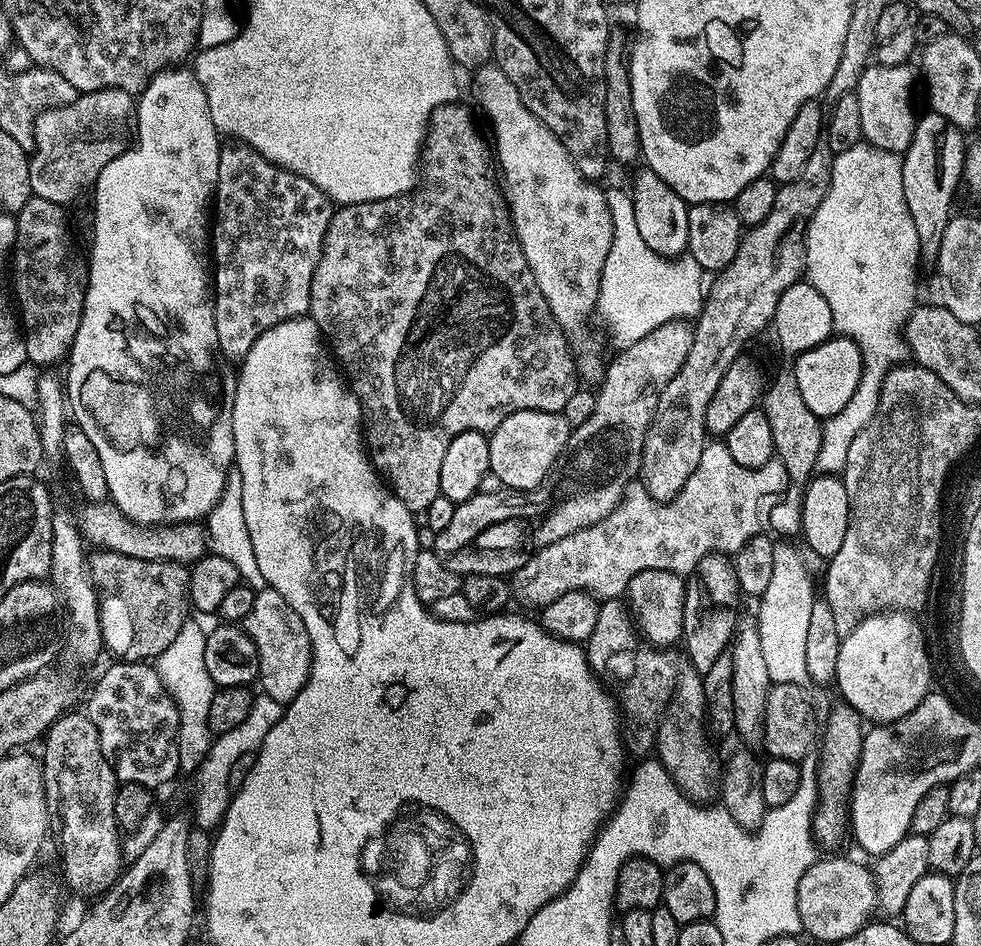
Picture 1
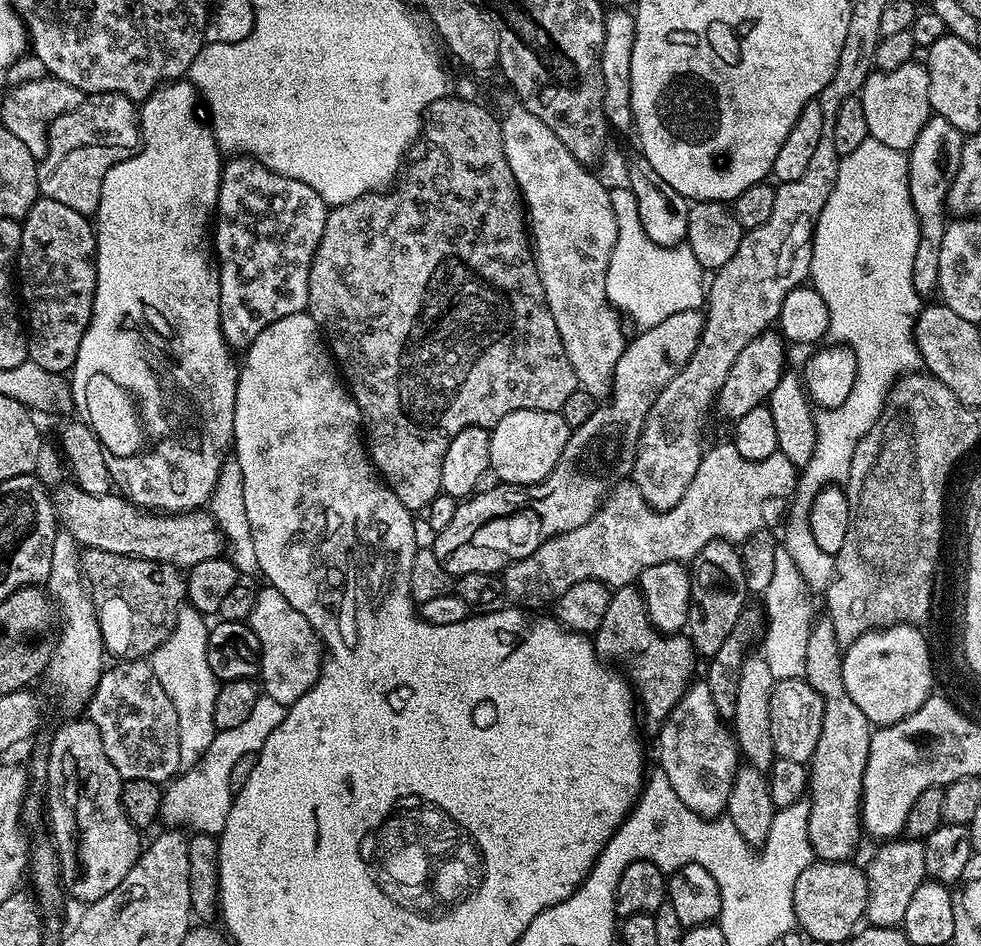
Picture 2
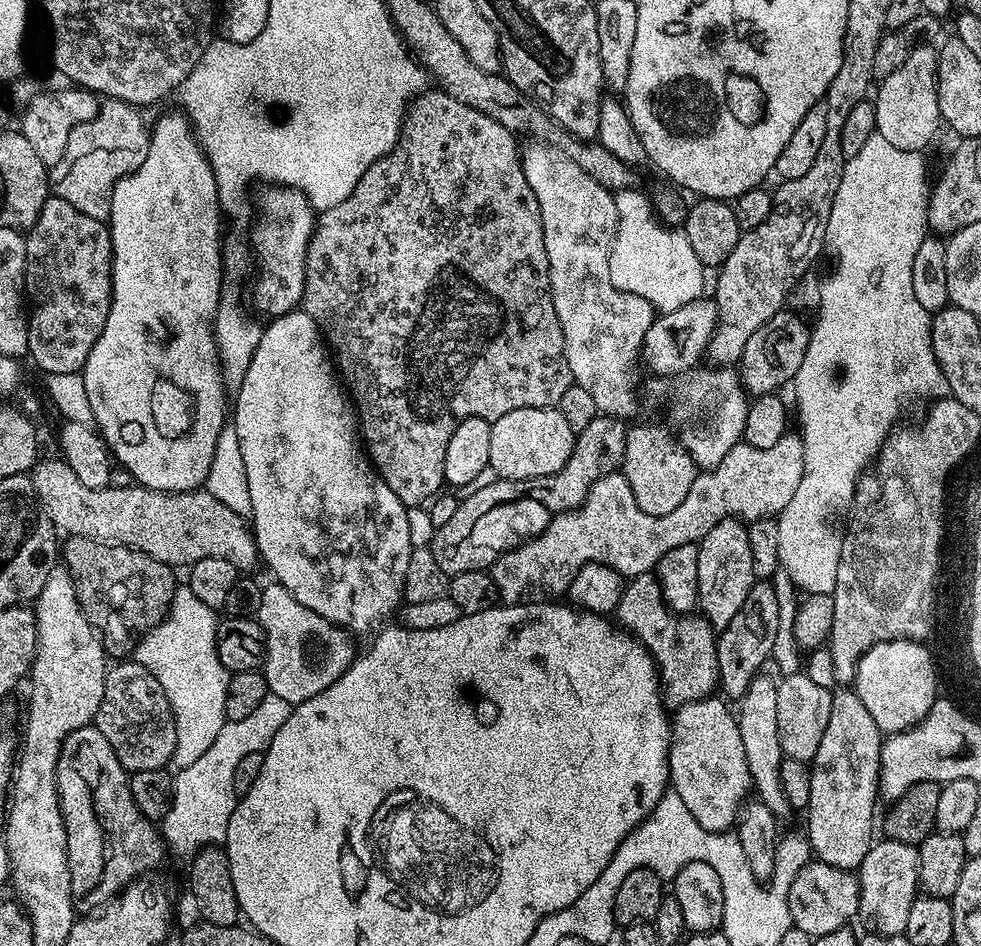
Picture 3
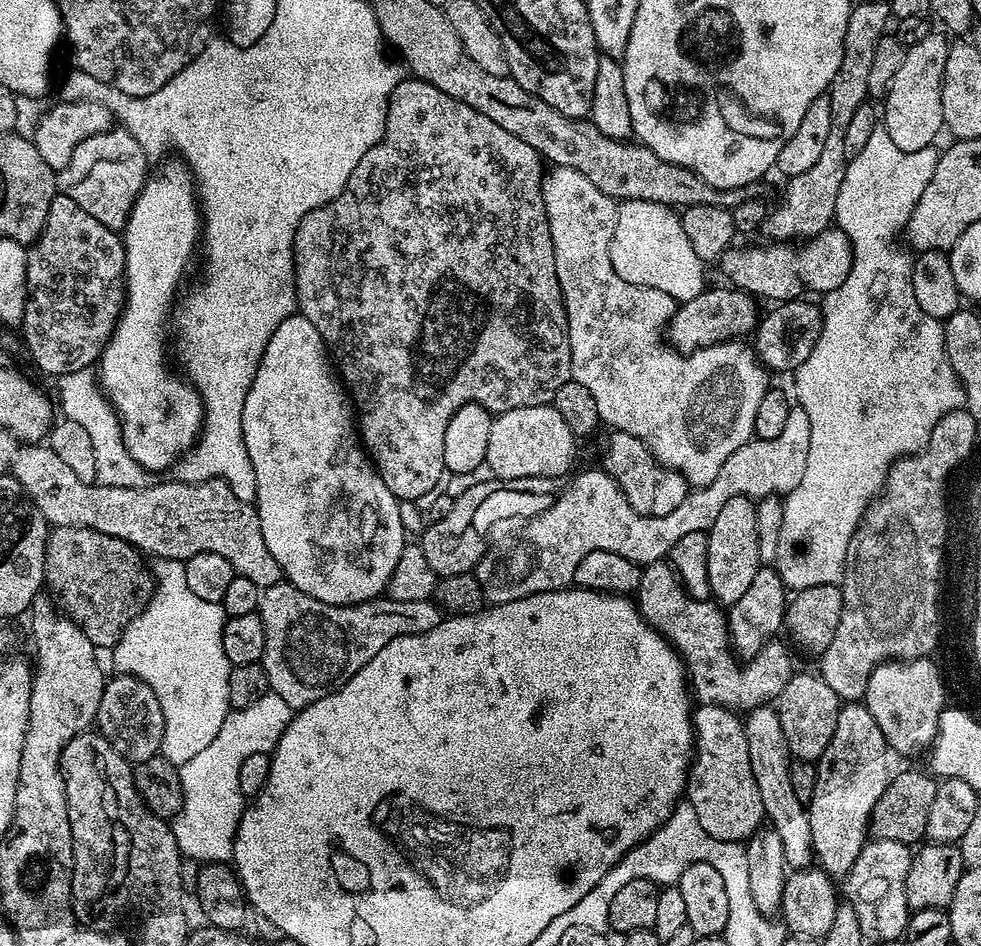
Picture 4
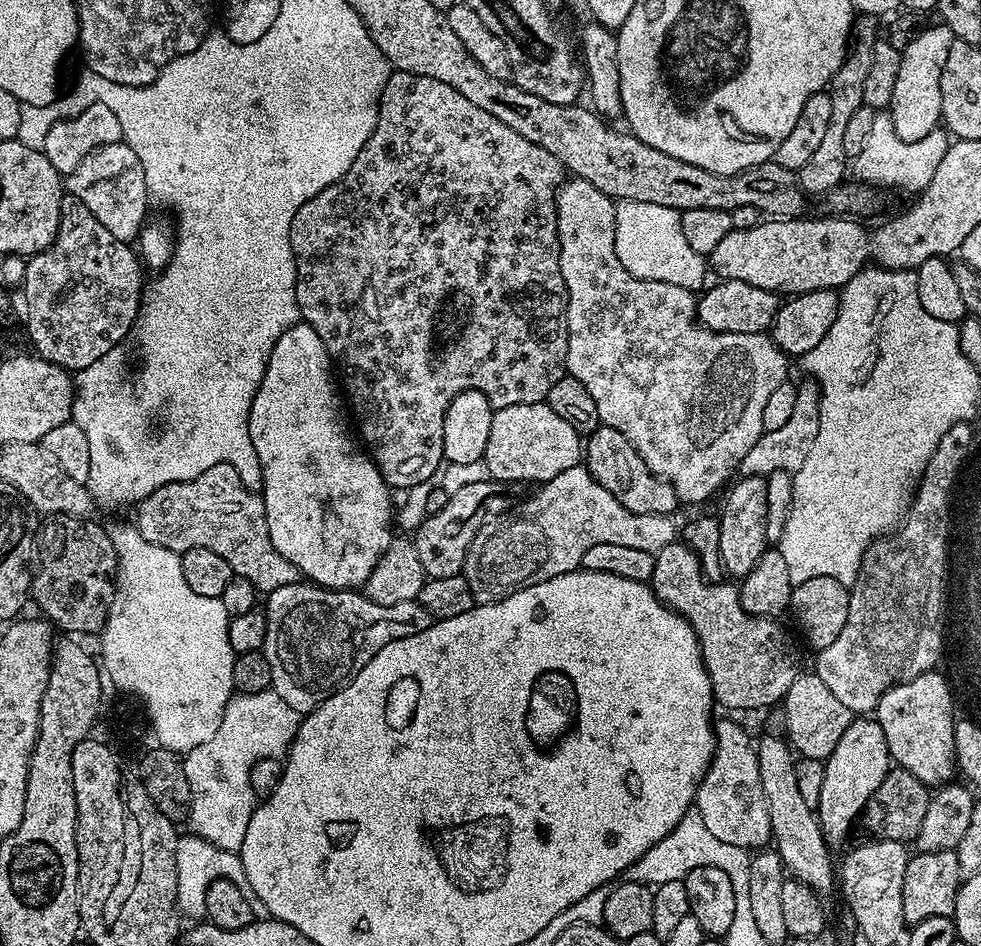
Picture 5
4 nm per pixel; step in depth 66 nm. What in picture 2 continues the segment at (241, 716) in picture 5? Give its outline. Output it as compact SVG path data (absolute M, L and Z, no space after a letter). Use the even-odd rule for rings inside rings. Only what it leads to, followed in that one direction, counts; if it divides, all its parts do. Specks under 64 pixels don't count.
M260 695L254 702L254 710L250 710L250 715L239 726L217 732L214 742L210 742L210 750L202 754L198 763L177 775L163 789L159 819L165 820L168 826L190 828L188 830L193 833L205 832L206 835L216 836L221 832L226 826L234 795L230 790L230 770L234 770L234 762L238 762L242 754L259 753L266 738L278 730L285 711L286 706L282 702L274 702L274 698Z

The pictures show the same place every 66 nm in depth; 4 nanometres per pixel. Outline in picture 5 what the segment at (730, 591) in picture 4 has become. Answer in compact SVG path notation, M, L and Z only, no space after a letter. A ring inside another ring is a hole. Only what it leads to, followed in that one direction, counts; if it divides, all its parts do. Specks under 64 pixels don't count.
M747 474L741 475L741 477L736 485L733 483L723 493L723 496L725 495L724 505L721 506L720 512L718 511L720 521L720 533L718 534L719 567L725 568L730 575L737 576L737 578L748 576L750 570L754 570L754 562L761 557L761 554L770 544L766 536L766 479L763 476Z

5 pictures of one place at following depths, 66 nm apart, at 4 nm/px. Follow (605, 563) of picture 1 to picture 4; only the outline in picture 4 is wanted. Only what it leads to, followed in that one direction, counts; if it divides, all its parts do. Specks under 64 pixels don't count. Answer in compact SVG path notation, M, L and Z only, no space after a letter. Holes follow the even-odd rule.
M793 406L790 418L786 418L786 427L778 438L753 438L734 450L734 454L726 458L726 466L718 470L718 478L714 478L712 484L689 491L682 506L678 506L678 510L670 510L670 514L665 516L643 516L635 512L614 478L610 478L603 467L577 471L571 477L572 485L556 497L558 510L547 510L531 517L529 525L517 536L508 536L497 544L489 543L485 547L484 556L474 569L476 581L482 586L489 605L509 604L518 598L534 595L530 582L526 580L532 570L526 568L526 558L532 558L536 572L542 572L544 568L546 584L557 585L552 586L552 592L569 587L574 570L578 570L578 562L594 550L620 554L622 558L641 566L664 560L678 538L695 532L707 533L730 498L761 498L792 492L794 486L802 482L802 474L806 474L806 454L810 454L810 418L806 418L806 410Z

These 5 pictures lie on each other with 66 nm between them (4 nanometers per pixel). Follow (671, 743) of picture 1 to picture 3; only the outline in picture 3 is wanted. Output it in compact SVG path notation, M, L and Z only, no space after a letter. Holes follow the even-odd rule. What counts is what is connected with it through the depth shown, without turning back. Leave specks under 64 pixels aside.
M710 695L704 700L682 704L675 709L670 720L672 746L668 749L668 774L671 791L676 792L686 805L686 810L694 814L694 822L711 832L726 832L739 821L740 810L749 799L753 786L750 766L746 766L746 746L742 746L736 716L728 713L729 705L723 699L716 699L715 695Z

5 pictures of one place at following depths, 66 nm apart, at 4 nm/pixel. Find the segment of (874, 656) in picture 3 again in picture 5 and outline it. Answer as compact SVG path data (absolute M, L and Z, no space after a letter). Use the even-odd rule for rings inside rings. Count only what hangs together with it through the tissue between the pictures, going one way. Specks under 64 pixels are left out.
M940 670L923 672L913 680L897 682L880 695L880 701L874 713L874 719L880 724L891 759L901 768L905 768L914 778L929 786L944 786L957 775L956 763L956 725L958 716L952 713L954 690L948 685Z

